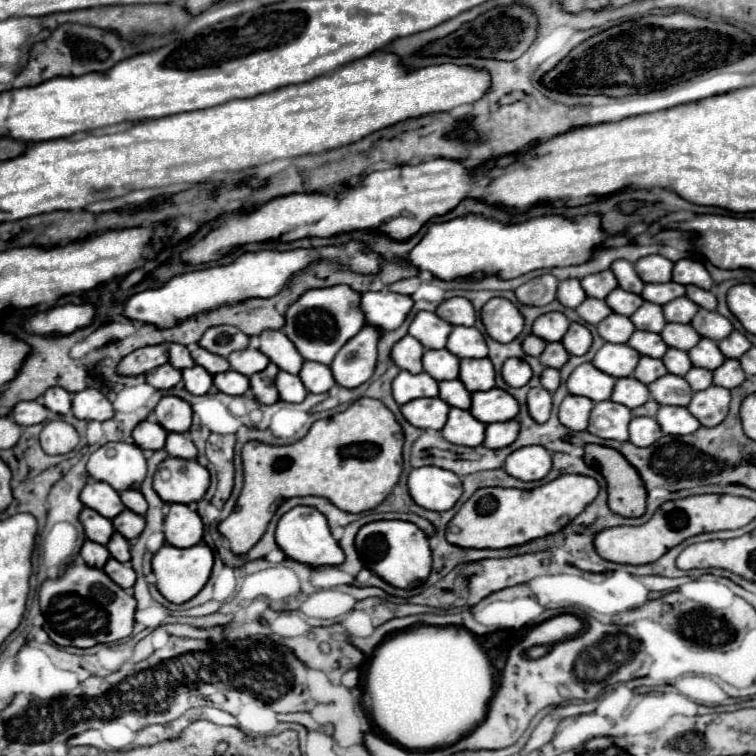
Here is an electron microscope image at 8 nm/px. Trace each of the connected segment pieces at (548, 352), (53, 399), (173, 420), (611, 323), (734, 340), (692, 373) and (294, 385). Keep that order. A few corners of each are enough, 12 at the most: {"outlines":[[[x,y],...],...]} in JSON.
{"outlines":[[[560,341],[548,343],[540,355],[544,367],[560,369],[568,351]],[[50,387],[40,399],[50,411],[66,415],[72,393]],[[166,395],[154,417],[166,431],[186,433],[192,407]],[[612,313],[598,323],[608,343],[628,343],[636,331],[626,315]],[[732,331],[718,347],[728,359],[740,359],[752,343]],[[692,367],[686,381],[694,391],[712,385],[712,371]],[[278,373],[280,399],[300,403],[308,395],[298,375]]]}

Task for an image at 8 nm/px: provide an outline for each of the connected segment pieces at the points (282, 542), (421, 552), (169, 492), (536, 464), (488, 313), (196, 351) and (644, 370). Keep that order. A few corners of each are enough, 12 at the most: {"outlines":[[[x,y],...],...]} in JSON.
{"outlines":[[[294,507],[276,527],[286,557],[340,565],[344,551],[316,507]],[[372,521],[356,535],[364,567],[408,589],[430,575],[426,533]],[[168,457],[154,473],[166,503],[200,501],[210,473],[196,459]],[[520,447],[504,461],[506,473],[540,481],[552,467],[550,451]],[[502,297],[482,307],[482,323],[498,343],[524,329],[518,307]],[[190,345],[196,365],[212,375],[230,369],[226,357],[214,355],[200,345]],[[640,357],[634,377],[646,385],[666,375],[662,359]]]}

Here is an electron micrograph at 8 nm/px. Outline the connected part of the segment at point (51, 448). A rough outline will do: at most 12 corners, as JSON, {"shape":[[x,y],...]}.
{"shape":[[62,419],[40,433],[48,455],[68,453],[78,445],[78,431]]}

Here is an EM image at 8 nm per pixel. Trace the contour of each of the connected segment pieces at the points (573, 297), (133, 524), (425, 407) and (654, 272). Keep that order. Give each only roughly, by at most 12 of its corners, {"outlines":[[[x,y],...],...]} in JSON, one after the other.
{"outlines":[[[564,279],[558,285],[558,301],[576,309],[586,291],[578,279]],[[124,509],[112,519],[114,529],[126,539],[138,537],[144,517]],[[414,399],[400,409],[414,427],[440,431],[450,405]],[[648,255],[634,267],[644,283],[672,279],[674,263]]]}

